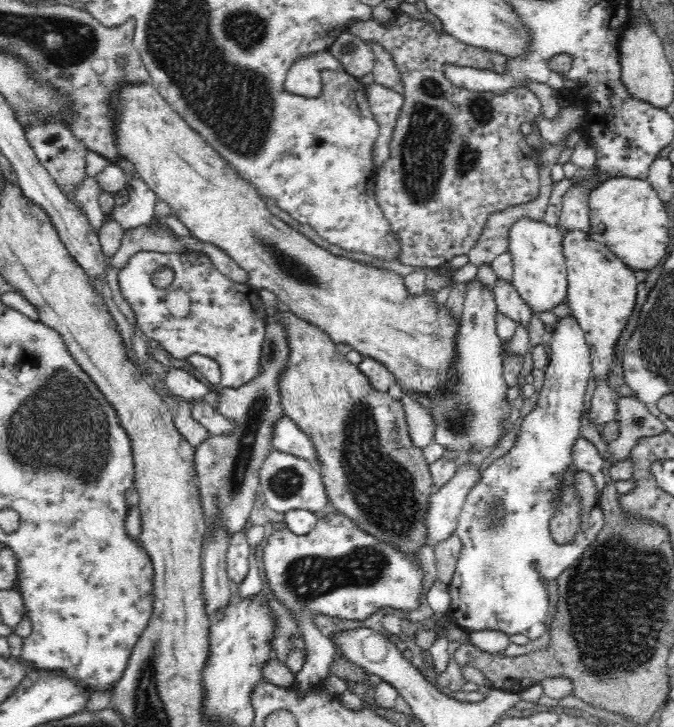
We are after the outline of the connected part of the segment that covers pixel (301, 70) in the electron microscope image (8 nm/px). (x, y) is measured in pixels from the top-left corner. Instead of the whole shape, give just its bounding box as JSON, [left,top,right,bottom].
[284,51,344,98]

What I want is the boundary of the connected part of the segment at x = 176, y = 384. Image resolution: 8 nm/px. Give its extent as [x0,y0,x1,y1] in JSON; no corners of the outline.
[165,368,211,402]

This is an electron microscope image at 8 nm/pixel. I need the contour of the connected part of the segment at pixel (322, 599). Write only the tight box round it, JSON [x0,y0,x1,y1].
[262,511,424,696]

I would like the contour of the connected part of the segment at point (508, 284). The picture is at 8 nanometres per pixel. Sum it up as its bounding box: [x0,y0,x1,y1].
[492,278,533,324]

